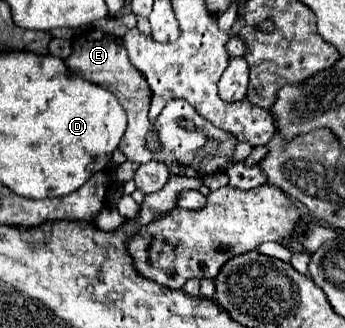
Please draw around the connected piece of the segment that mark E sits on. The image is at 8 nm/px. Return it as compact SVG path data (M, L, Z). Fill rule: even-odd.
M88 30L84 34L80 34L74 42L72 42L72 54L66 58L66 66L74 76L84 76L90 82L110 90L118 102L122 104L122 108L128 114L128 128L126 134L120 140L120 150L126 154L128 160L136 162L136 164L146 164L150 160L154 160L156 152L150 152L146 148L146 136L148 136L148 106L150 106L150 86L144 80L144 76L140 76L138 70L134 70L134 66L128 60L128 54L122 46L120 38L114 38L110 34L104 34L100 30Z

